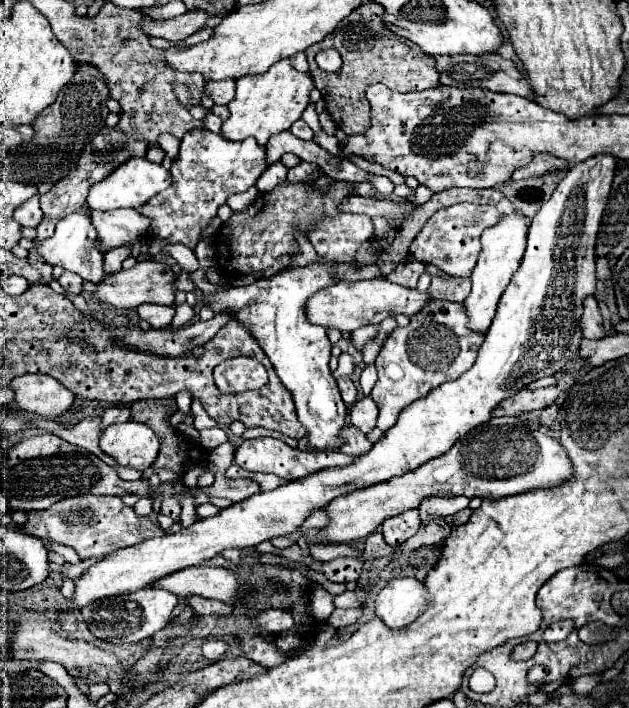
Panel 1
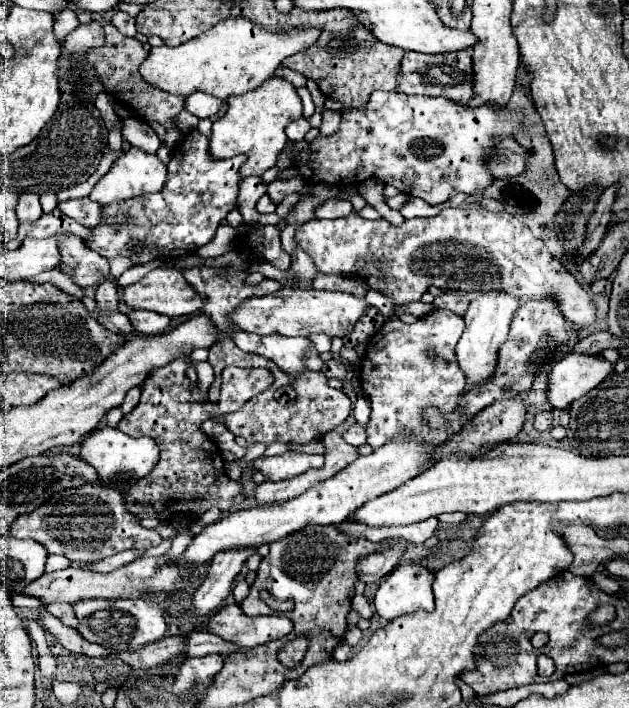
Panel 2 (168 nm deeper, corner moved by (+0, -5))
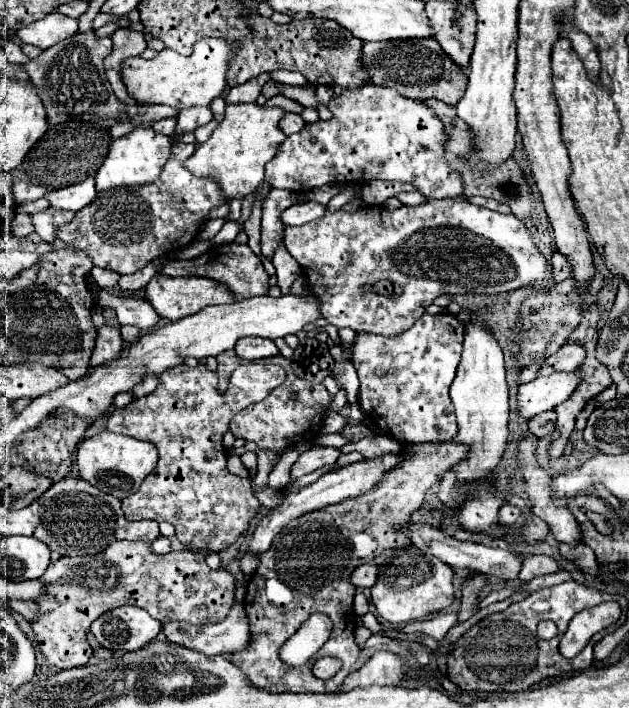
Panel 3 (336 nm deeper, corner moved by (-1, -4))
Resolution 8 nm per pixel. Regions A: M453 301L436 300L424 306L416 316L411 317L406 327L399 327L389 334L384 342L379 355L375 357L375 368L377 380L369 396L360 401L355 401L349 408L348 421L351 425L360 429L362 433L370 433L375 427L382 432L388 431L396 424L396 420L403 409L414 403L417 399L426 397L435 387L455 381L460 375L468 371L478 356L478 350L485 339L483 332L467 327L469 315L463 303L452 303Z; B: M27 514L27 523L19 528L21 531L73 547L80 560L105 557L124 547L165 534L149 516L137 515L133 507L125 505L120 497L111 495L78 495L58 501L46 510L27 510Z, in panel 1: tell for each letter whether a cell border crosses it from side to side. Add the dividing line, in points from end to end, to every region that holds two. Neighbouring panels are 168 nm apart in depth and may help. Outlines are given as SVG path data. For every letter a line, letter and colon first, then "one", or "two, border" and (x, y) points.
A: two, border (369, 396), (378, 410), (376, 417), (377, 426)
B: one

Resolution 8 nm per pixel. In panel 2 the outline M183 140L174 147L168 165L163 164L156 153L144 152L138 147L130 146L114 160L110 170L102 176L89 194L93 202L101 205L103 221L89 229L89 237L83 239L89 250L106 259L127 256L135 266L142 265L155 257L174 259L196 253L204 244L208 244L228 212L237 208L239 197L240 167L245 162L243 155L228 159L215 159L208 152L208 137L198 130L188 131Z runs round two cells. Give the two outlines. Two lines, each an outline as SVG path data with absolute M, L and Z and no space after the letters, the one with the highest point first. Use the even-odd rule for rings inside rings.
M198 130L188 131L183 140L174 147L172 158L167 165L167 175L163 190L156 193L142 194L142 196L128 198L128 201L112 202L111 205L101 205L103 221L100 225L89 229L89 237L83 239L89 250L100 254L106 259L116 259L127 256L135 266L142 265L155 257L174 259L196 253L204 244L208 244L222 220L228 212L237 208L239 197L239 182L241 181L240 167L245 162L243 155L236 155L228 159L215 159L208 152L208 137Z
M130 146L122 155L114 160L110 170L102 176L89 194L93 202L100 205L111 205L112 202L128 201L128 198L142 194L156 193L163 190L167 175L167 165L161 162L156 153L144 152L138 147Z

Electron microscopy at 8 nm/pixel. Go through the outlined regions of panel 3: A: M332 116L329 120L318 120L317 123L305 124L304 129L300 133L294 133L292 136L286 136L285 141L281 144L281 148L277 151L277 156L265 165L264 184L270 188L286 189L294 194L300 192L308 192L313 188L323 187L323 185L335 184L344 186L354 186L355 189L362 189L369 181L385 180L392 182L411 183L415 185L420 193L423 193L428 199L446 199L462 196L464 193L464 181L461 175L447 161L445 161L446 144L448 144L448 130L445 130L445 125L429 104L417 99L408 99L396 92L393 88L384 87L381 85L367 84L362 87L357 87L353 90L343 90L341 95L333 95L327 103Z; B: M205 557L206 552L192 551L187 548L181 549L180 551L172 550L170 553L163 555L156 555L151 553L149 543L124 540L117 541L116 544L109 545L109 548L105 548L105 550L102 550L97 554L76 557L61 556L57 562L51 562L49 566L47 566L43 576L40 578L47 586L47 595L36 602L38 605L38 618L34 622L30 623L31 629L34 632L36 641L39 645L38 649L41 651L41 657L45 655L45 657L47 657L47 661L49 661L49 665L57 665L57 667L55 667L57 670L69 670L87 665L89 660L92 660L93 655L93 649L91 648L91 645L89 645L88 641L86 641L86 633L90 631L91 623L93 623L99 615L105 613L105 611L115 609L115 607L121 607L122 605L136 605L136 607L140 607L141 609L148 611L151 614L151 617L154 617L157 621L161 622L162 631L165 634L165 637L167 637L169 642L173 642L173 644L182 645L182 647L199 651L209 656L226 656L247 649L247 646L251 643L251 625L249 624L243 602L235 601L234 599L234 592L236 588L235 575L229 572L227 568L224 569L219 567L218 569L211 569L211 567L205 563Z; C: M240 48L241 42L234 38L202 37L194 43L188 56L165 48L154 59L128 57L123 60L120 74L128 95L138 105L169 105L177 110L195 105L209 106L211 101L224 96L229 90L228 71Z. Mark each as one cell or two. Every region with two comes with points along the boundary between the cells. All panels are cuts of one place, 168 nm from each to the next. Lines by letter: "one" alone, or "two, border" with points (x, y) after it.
A: one
B: two, border (234, 600), (228, 612), (216, 622), (192, 624), (182, 620), (171, 620), (162, 624)
C: one

